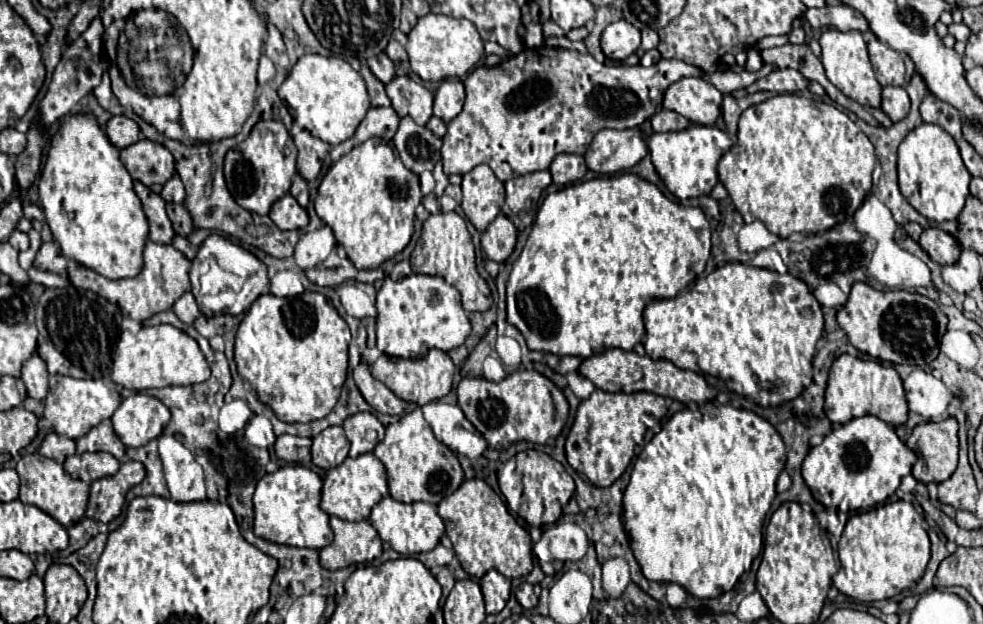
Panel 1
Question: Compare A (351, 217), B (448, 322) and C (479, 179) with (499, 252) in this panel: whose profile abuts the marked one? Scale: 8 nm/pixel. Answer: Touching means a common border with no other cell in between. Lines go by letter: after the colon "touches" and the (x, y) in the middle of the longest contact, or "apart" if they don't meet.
A: apart
B: apart
C: touches (491, 222)

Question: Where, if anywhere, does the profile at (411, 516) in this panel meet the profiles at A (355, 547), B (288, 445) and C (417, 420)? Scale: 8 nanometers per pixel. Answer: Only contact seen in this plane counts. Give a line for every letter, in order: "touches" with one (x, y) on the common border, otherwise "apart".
A: touches (376, 531)
B: apart
C: touches (411, 503)

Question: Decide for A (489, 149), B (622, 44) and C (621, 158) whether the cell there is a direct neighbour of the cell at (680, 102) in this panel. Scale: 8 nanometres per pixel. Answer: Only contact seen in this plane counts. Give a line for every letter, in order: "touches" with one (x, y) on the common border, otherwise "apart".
A: touches (673, 83)
B: apart
C: apart

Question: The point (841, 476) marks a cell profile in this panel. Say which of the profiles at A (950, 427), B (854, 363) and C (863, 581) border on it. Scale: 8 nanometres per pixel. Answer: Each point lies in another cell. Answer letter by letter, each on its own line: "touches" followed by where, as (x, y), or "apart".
A: touches (915, 452)
B: touches (866, 415)
C: touches (868, 509)

